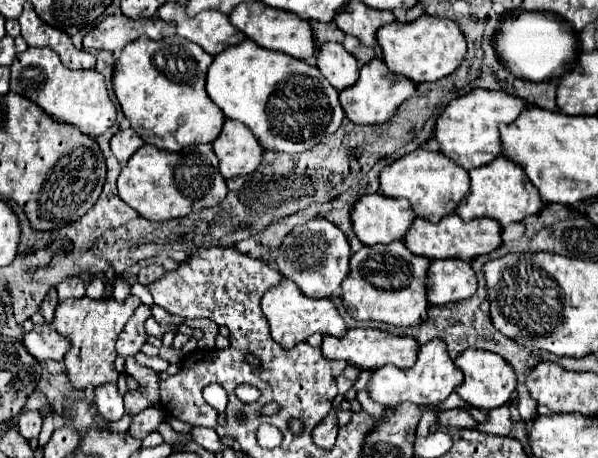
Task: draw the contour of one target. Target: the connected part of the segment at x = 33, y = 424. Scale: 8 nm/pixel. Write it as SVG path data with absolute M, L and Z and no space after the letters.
M21 410L19 412L21 436L25 436L25 440L37 438L41 432L41 422L43 422L43 418L41 418L39 410Z

